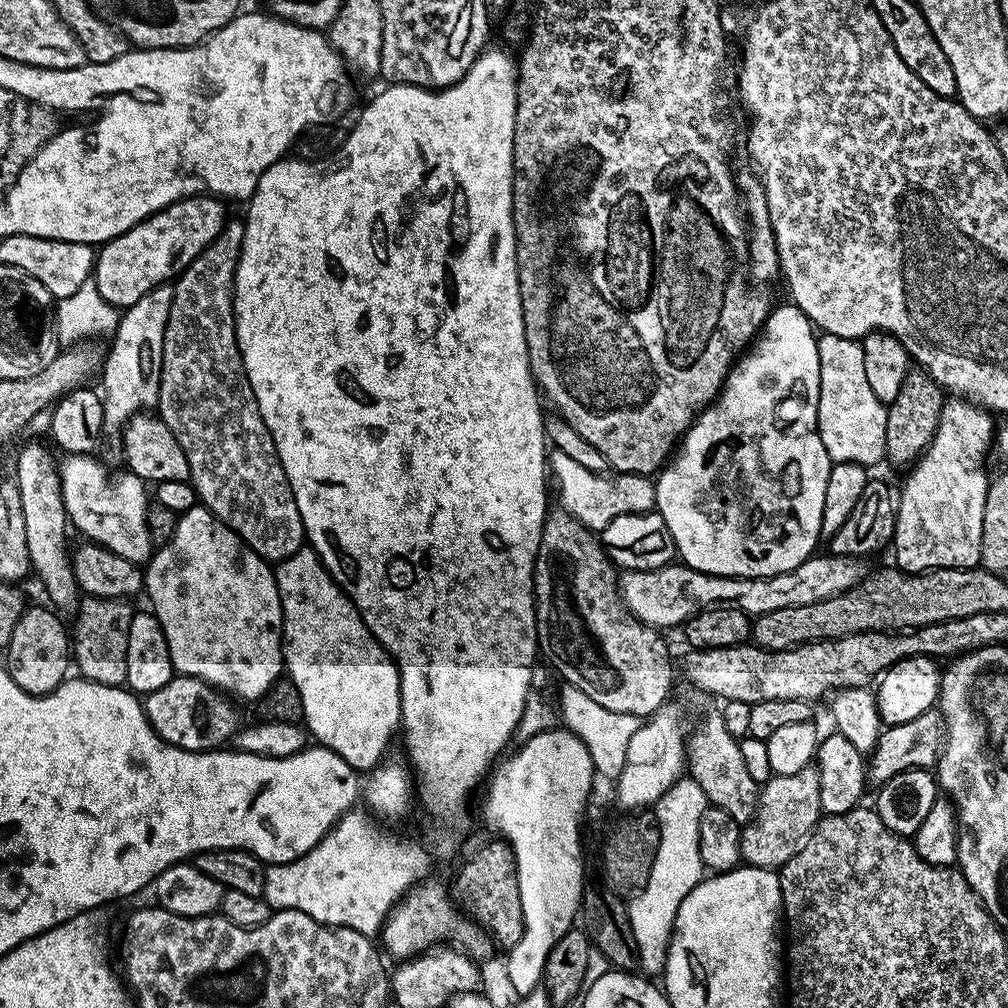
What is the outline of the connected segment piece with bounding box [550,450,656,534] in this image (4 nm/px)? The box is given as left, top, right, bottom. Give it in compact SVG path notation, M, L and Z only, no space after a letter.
M557 450L550 456L550 480L555 491L556 488L560 491L559 507L596 534L603 532L607 524L622 514L650 512L656 507L656 485L649 477L597 474L586 470L586 466L574 462L569 455Z

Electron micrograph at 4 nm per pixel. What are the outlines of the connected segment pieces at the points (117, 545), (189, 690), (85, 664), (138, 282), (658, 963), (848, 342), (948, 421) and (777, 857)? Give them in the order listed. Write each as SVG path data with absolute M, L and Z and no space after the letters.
M65 455L59 461L60 485L62 486L62 502L68 515L71 527L76 528L91 543L98 544L102 548L109 548L114 554L126 558L130 562L144 566L151 560L154 551L152 532L148 529L148 505L150 492L146 489L145 481L139 480L133 472L123 471L122 476L112 480L112 476L96 461L95 455L73 456Z
M173 675L162 690L154 690L143 697L144 713L154 731L165 744L185 748L191 752L220 750L233 739L242 727L237 705L225 693L205 680L193 676Z
M84 596L79 601L76 625L70 628L70 656L81 677L106 686L127 685L126 646L130 646L130 622L134 615L127 599L111 600L101 596Z
M211 194L187 196L108 241L99 249L94 265L98 294L117 310L123 310L134 306L142 294L154 290L158 285L175 281L224 229L230 216L224 204L223 199Z
M689 776L681 777L654 806L654 815L659 824L659 846L656 848L654 866L647 871L646 886L627 903L637 965L645 977L656 978L663 973L678 906L704 878L704 865L699 854L699 828L700 820L709 806L706 794Z
M821 335L820 346L820 397L816 430L826 446L826 454L833 464L854 462L873 466L885 459L884 427L886 426L886 406L870 390L866 379L866 366L862 366L864 345L860 340Z
M963 398L945 399L942 406L942 414L938 418L938 430L930 442L930 446L924 451L924 455L907 469L908 477L904 480L900 492L898 488L898 499L896 506L896 535L894 537L894 549L896 548L895 567L902 572L930 572L933 568L974 568L980 564L980 547L982 546L982 514L986 510L986 494L990 483L990 475L984 469L984 459L988 456L988 447L994 444L994 428L992 432L993 413L987 408L982 408L971 400Z
M816 767L803 768L798 774L771 775L760 788L756 817L742 828L740 854L743 863L753 868L783 868L798 850L802 850L816 829L816 823L822 818L821 806L820 775Z

